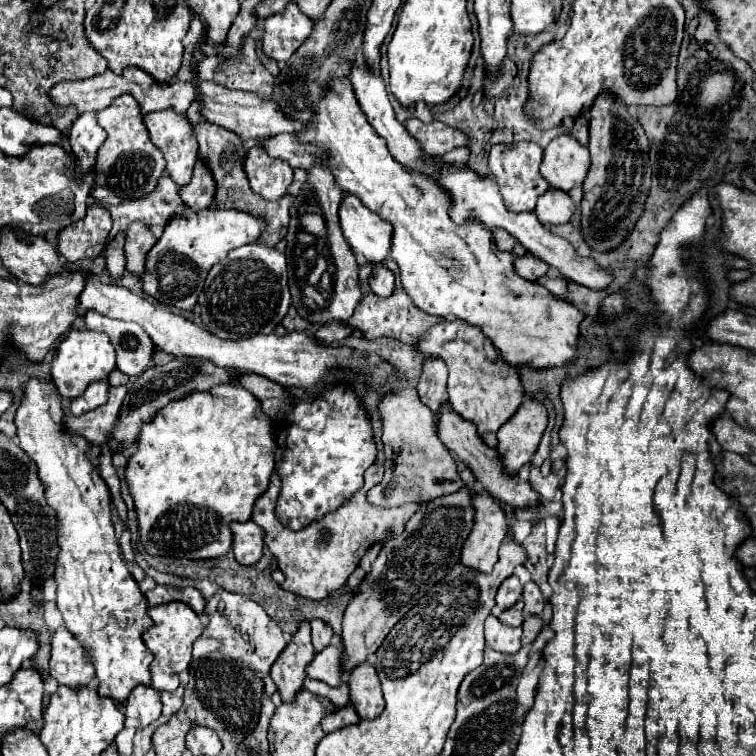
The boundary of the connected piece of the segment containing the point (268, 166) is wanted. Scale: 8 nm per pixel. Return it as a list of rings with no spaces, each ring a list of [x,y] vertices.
[[[252,147],[244,159],[244,173],[256,195],[278,201],[288,193],[294,181],[292,167],[282,159],[272,159],[264,147]]]

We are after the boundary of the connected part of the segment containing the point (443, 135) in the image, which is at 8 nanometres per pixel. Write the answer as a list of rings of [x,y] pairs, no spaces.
[[[408,119],[404,121],[404,127],[420,143],[420,149],[430,157],[452,151],[454,147],[468,145],[468,139],[464,133],[444,125],[442,121],[422,123],[420,119]]]

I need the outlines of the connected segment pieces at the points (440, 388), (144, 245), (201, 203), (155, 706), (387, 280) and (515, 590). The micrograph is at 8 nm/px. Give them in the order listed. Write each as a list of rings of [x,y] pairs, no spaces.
[[[426,357],[422,363],[422,375],[418,381],[418,393],[420,393],[420,401],[428,405],[436,417],[438,417],[440,405],[448,399],[446,379],[448,379],[446,363],[440,357]]]
[[[132,223],[126,229],[126,269],[130,273],[142,275],[144,273],[144,263],[146,263],[146,253],[150,251],[150,247],[156,243],[156,237],[150,233],[148,227],[144,227],[144,223]]]
[[[204,161],[196,163],[194,175],[190,179],[188,185],[184,185],[182,189],[182,199],[188,207],[192,209],[206,209],[212,205],[214,201],[214,193],[216,193],[216,185],[212,179],[212,173],[208,169],[208,165]]]
[[[138,685],[126,701],[126,725],[142,729],[162,715],[160,693],[150,685]]]
[[[378,265],[378,267],[374,267],[368,283],[370,283],[370,289],[372,289],[378,297],[388,297],[388,295],[392,295],[392,291],[394,291],[394,273],[392,273],[388,267]]]
[[[510,575],[510,577],[504,579],[502,585],[498,587],[496,605],[498,605],[500,609],[508,609],[508,607],[512,607],[520,597],[522,597],[522,585],[520,585],[520,581],[518,581],[516,575]]]

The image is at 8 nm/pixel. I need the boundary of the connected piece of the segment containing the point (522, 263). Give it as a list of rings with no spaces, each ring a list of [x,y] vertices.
[[[526,253],[526,255],[514,259],[514,269],[516,269],[516,273],[518,273],[522,279],[536,281],[538,277],[546,275],[548,265],[546,265],[544,261],[540,261],[538,257],[534,257],[532,253]]]

